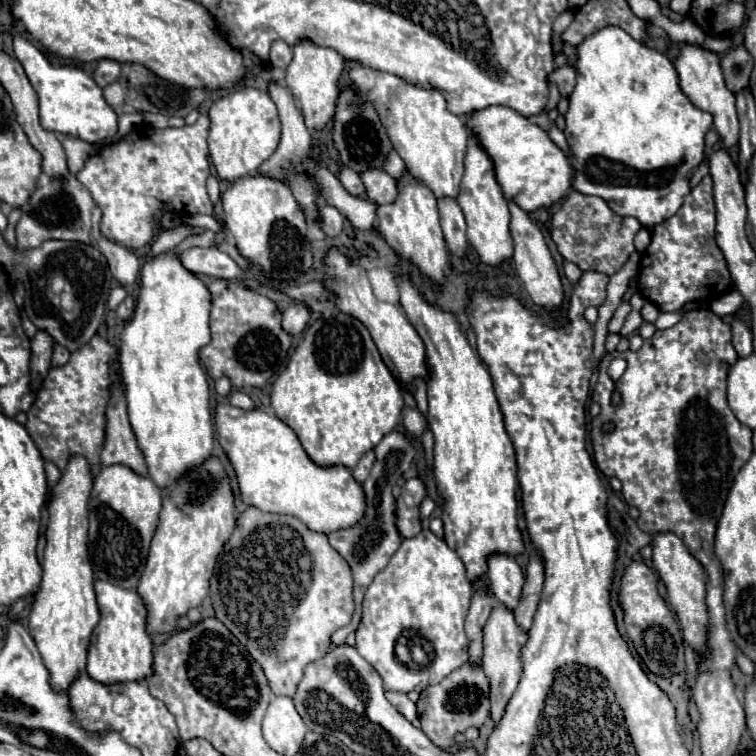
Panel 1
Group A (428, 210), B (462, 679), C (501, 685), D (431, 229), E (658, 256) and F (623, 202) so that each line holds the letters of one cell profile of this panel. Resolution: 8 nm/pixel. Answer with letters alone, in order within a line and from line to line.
A D
B
C
E
F

